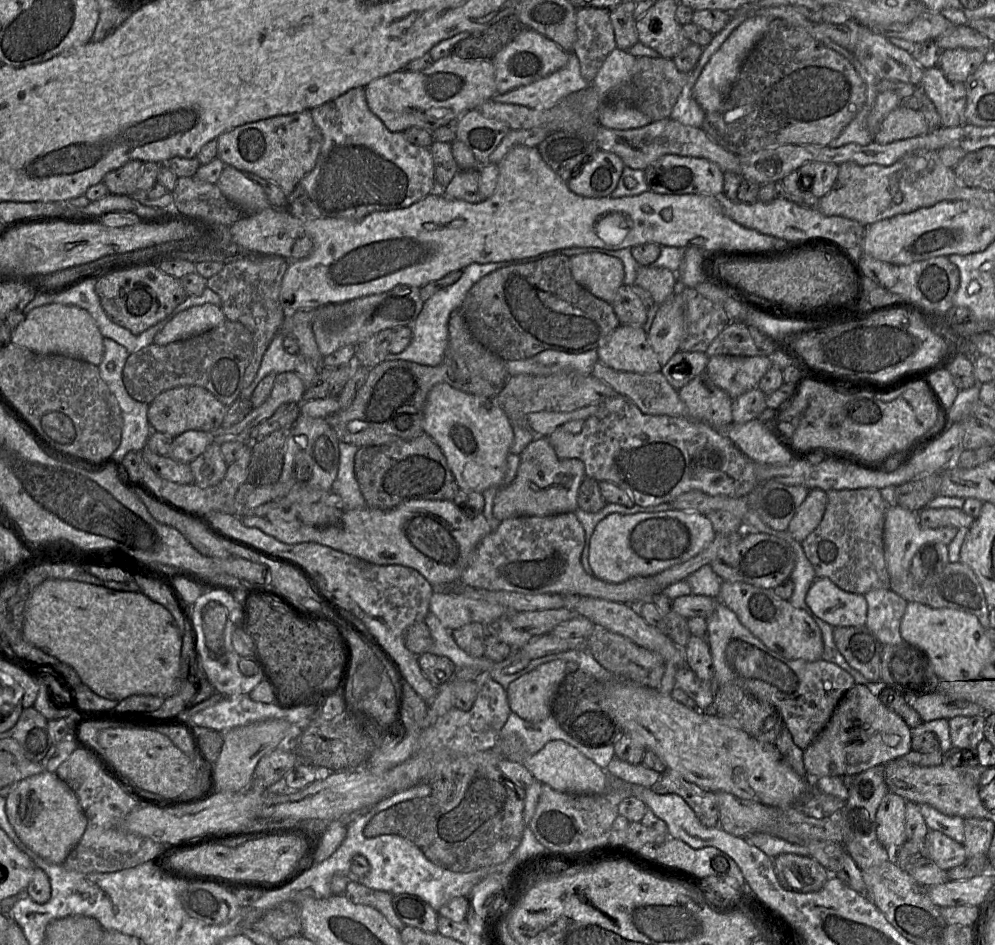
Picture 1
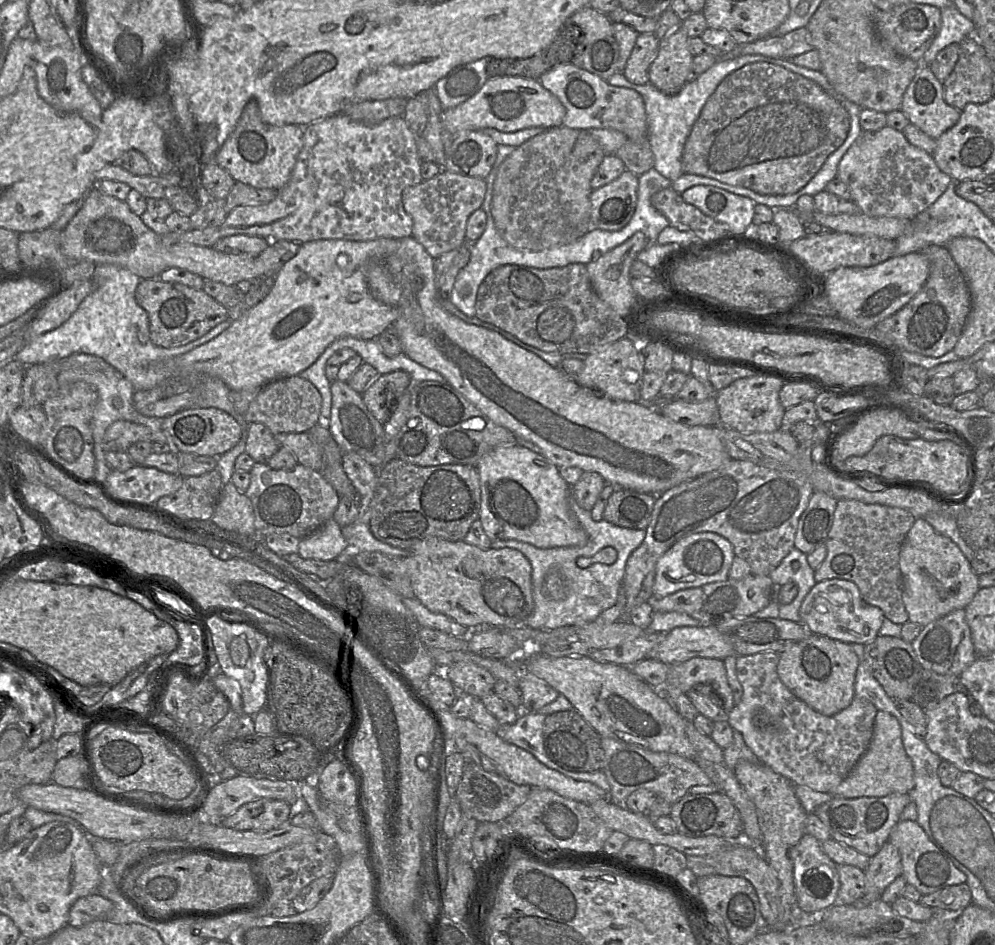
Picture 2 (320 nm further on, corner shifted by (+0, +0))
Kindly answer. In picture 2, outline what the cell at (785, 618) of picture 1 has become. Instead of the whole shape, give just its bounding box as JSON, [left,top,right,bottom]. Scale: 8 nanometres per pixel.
[777,634,860,716]

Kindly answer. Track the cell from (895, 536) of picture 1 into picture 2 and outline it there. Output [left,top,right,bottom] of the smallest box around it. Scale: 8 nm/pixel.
[900,519,979,628]

